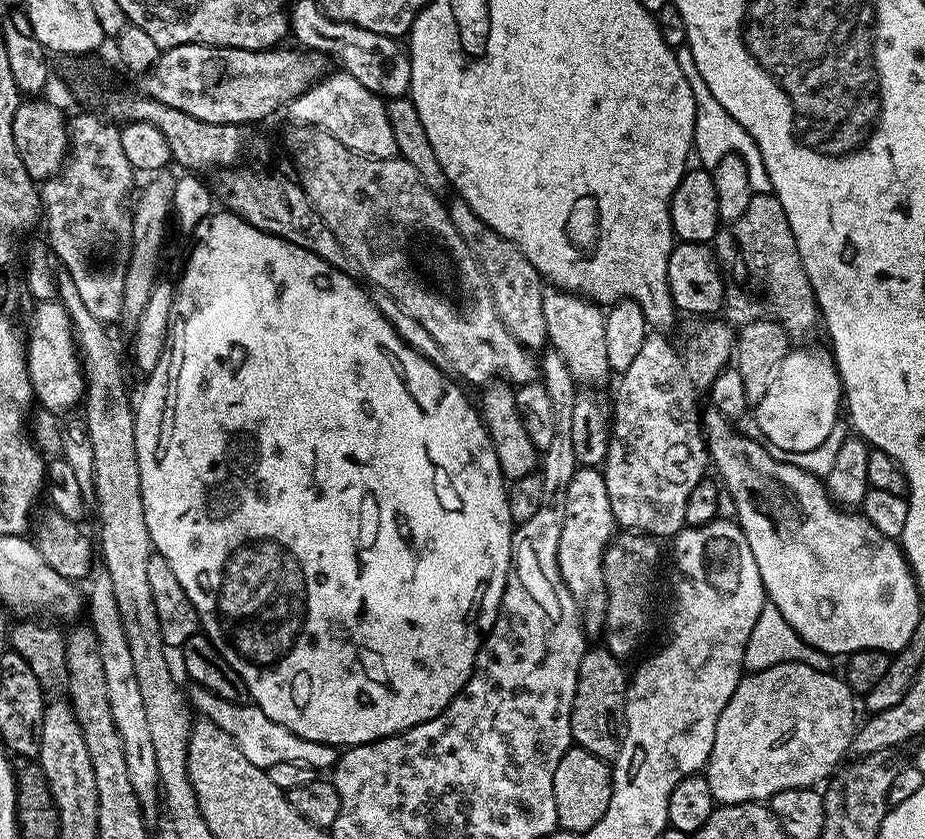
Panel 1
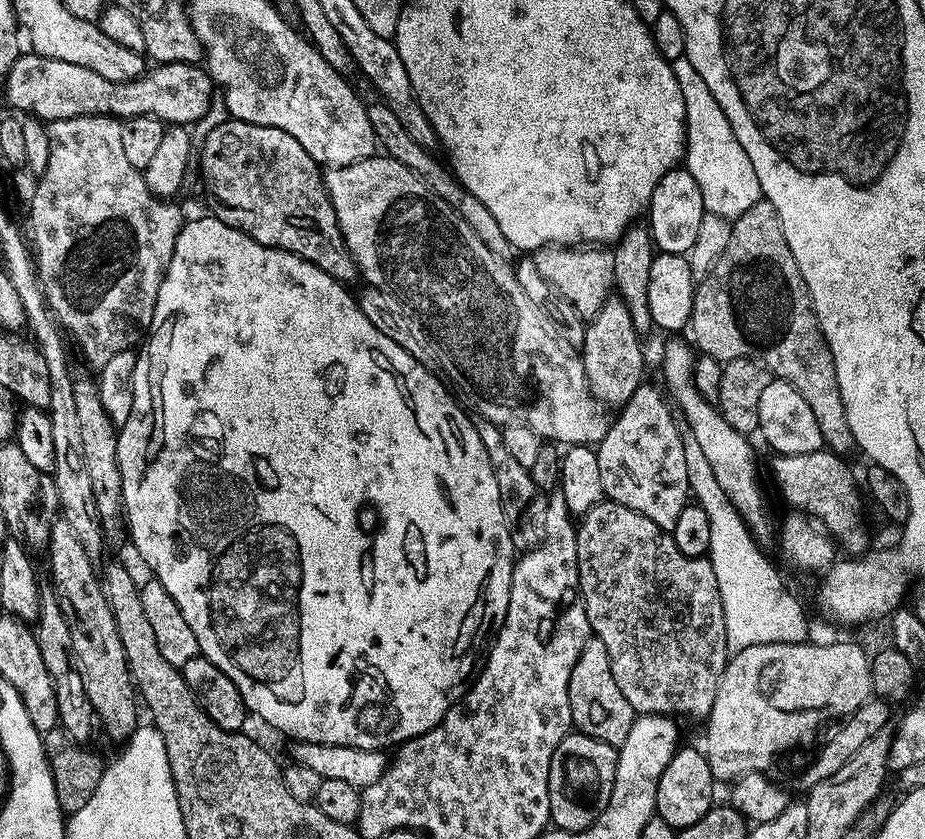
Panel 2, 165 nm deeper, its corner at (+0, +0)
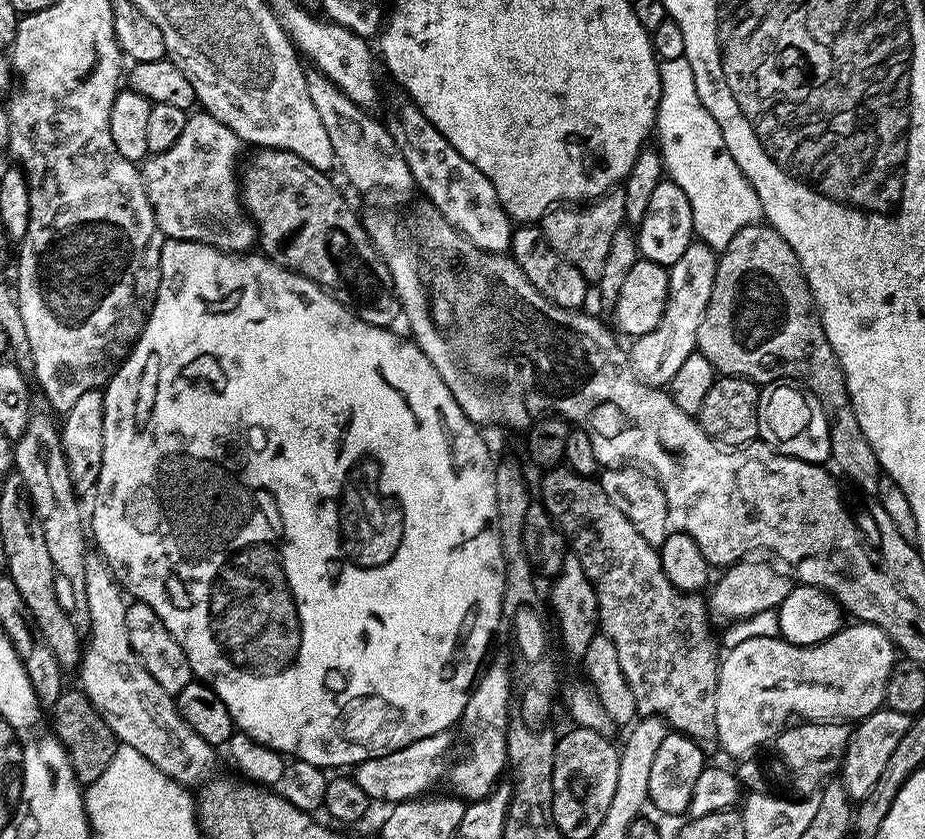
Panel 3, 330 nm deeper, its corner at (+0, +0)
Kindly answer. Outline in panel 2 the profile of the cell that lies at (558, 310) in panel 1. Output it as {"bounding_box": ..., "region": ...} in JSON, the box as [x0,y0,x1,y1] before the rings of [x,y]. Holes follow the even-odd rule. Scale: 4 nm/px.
{"bounding_box":[530,244,616,318],"region":[[[549,244],[547,248],[538,248],[531,253],[530,259],[546,278],[546,282],[581,318],[591,318],[602,310],[602,306],[613,295],[616,279],[614,278],[614,258],[612,252],[604,246],[561,246]]]}

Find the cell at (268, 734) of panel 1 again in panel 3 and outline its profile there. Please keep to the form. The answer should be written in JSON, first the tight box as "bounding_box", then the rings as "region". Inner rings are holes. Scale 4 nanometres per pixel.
{"bounding_box":[354,732,452,806],"region":[[[439,732],[430,738],[418,738],[418,742],[410,742],[410,746],[402,746],[390,754],[370,758],[366,762],[355,765],[354,778],[358,786],[366,790],[369,801],[372,802],[385,800],[385,805],[391,806],[399,804],[401,800],[423,797],[425,793],[432,790],[427,788],[434,787],[439,780],[441,783],[449,767],[448,751],[452,748],[450,737],[448,732]]]}

